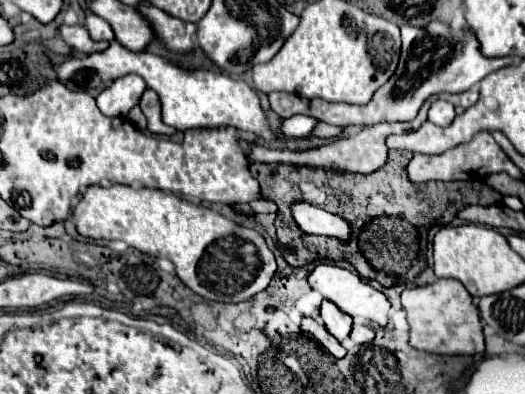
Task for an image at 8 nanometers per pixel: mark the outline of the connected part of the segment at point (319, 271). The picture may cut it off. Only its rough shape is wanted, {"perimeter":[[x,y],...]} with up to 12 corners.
{"perimeter":[[318,265],[310,285],[350,317],[388,323],[390,301],[336,267]]}

